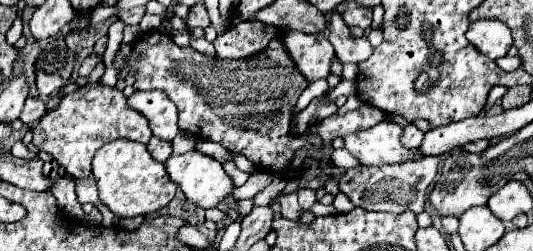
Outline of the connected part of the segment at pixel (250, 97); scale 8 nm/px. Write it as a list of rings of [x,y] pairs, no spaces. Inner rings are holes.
[[[157,30],[141,36],[133,44],[131,64],[125,64],[123,60],[121,64],[129,74],[135,74],[137,90],[161,90],[169,96],[179,110],[179,128],[183,132],[219,142],[229,152],[243,154],[255,166],[275,172],[285,180],[299,178],[307,160],[329,160],[333,154],[331,142],[337,136],[343,138],[353,132],[363,132],[385,120],[385,114],[379,108],[363,104],[353,112],[331,116],[309,126],[301,136],[293,136],[289,132],[289,118],[293,120],[297,98],[309,86],[309,82],[305,76],[301,76],[301,72],[297,72],[293,60],[289,60],[289,52],[285,52],[281,36],[273,38],[261,56],[217,62],[217,58],[199,54],[191,46],[179,48],[167,34]],[[311,134],[317,134],[323,140],[321,152],[309,142]],[[287,166],[291,166],[291,170],[285,170]]]

